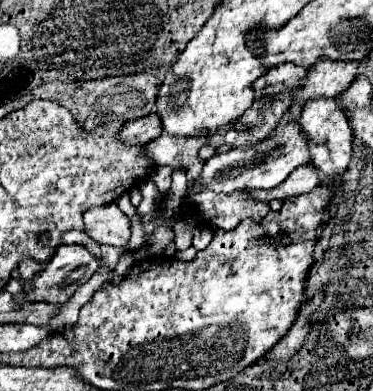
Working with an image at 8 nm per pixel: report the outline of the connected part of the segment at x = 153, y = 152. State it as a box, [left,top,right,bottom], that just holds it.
[146,130,209,188]

